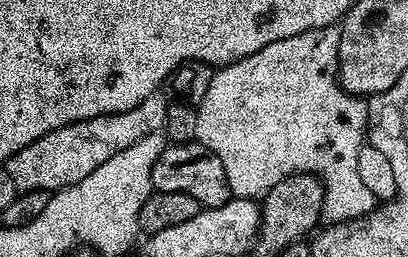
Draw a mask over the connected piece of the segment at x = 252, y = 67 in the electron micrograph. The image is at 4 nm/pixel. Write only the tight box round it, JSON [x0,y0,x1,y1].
[196,25,376,225]

